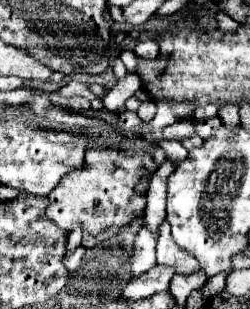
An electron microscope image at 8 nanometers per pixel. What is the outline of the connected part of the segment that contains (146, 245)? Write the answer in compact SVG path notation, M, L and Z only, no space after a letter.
M142 226L136 242L134 242L134 256L132 256L132 274L140 276L148 272L156 264L156 238L148 226Z

